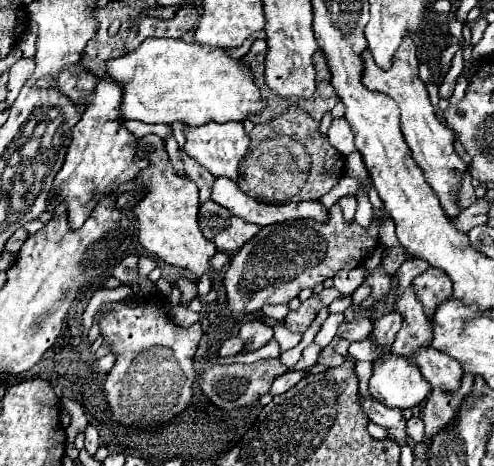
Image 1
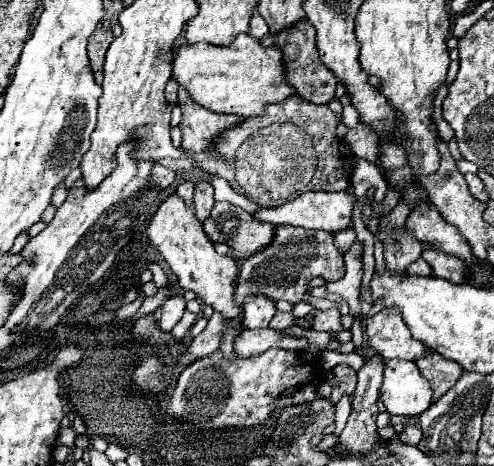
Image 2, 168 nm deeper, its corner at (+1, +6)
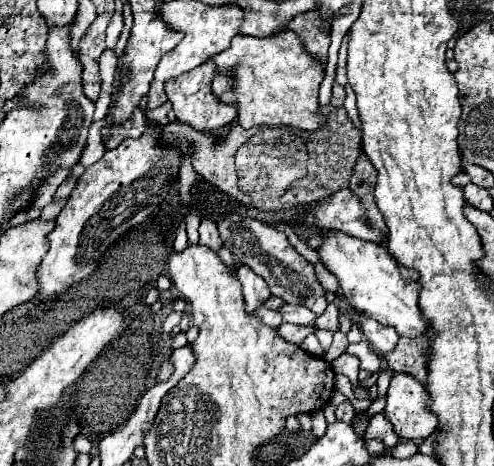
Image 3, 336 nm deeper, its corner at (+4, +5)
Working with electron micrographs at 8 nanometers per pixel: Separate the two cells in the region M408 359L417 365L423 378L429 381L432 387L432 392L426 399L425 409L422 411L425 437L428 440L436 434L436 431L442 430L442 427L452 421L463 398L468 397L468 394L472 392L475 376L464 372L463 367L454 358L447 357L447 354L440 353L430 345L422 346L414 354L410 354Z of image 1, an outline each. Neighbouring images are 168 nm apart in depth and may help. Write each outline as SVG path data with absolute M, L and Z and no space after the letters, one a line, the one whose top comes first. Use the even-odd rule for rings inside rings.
M422 346L408 356L411 363L417 365L421 375L431 383L432 389L455 392L461 382L463 367L454 358L447 357L432 346Z
M464 372L459 388L455 392L445 392L432 389L426 399L425 409L422 411L426 439L430 439L436 431L452 421L463 398L468 397L474 385L474 375Z

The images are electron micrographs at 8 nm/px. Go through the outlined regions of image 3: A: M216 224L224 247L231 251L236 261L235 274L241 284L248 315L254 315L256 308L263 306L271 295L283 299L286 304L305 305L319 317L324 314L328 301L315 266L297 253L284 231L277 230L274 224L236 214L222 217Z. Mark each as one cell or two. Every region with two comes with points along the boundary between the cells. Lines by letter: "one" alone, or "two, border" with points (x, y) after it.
A: two, border (237, 265), (239, 263), (246, 264), (256, 272), (264, 280), (272, 294)

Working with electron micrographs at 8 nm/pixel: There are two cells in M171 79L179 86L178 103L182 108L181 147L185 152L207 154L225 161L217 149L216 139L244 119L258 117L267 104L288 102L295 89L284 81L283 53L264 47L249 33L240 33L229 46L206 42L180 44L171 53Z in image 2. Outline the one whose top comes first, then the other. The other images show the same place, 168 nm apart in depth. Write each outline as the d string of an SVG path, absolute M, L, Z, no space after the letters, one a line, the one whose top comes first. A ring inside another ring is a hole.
M240 33L229 46L206 42L180 44L171 53L171 79L189 94L193 102L210 112L258 117L267 104L288 102L295 89L284 81L283 53L264 47L249 33Z
M183 89L178 90L178 103L182 108L181 147L185 152L207 154L225 161L225 155L217 149L216 139L229 128L235 128L244 118L235 114L218 114L193 102Z

